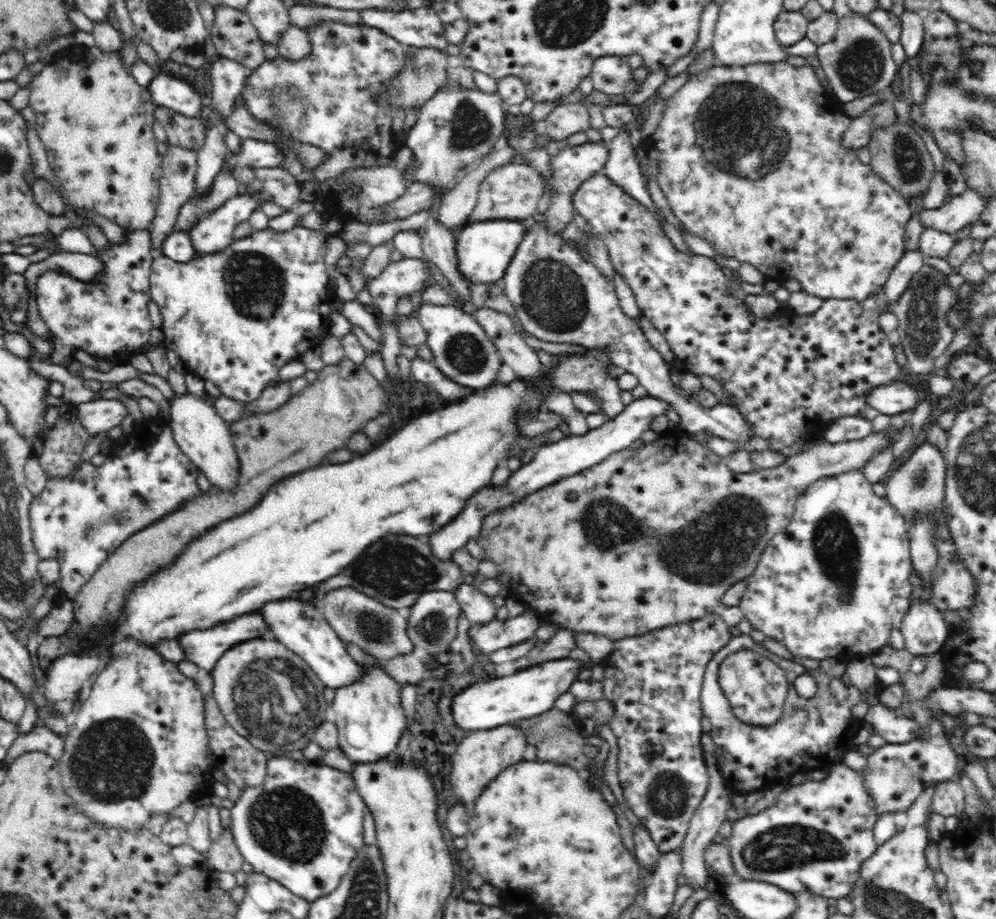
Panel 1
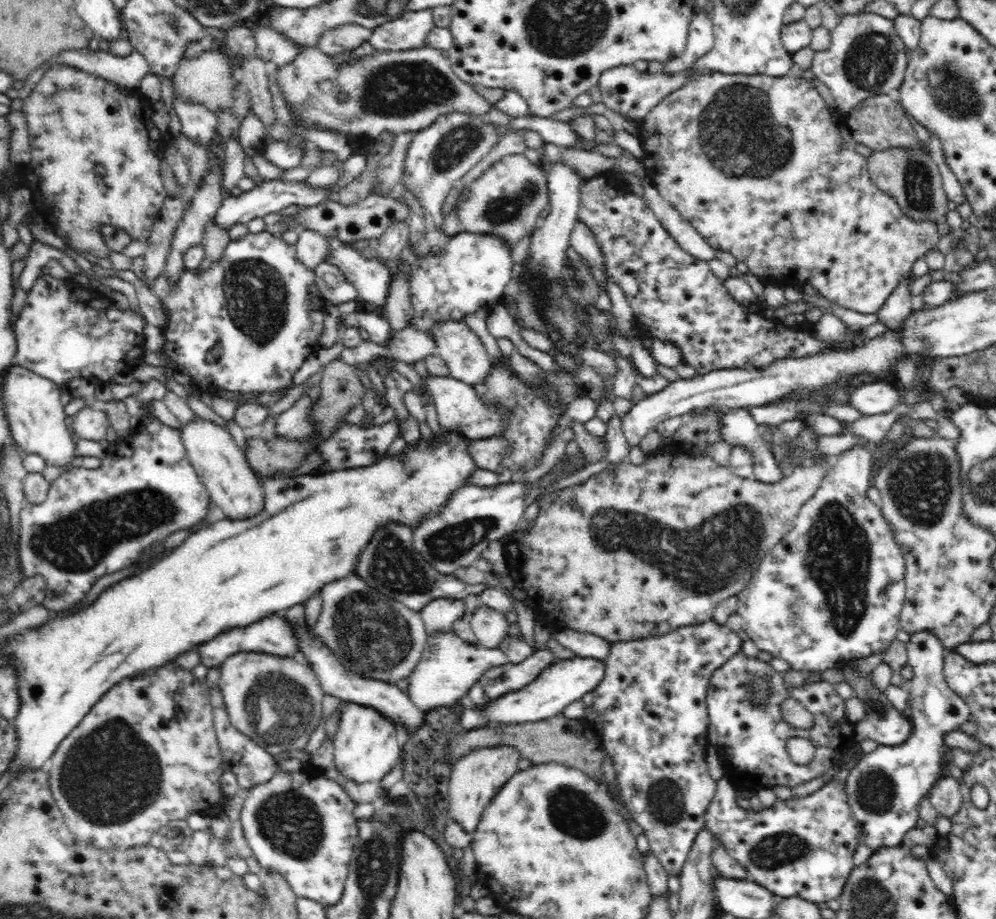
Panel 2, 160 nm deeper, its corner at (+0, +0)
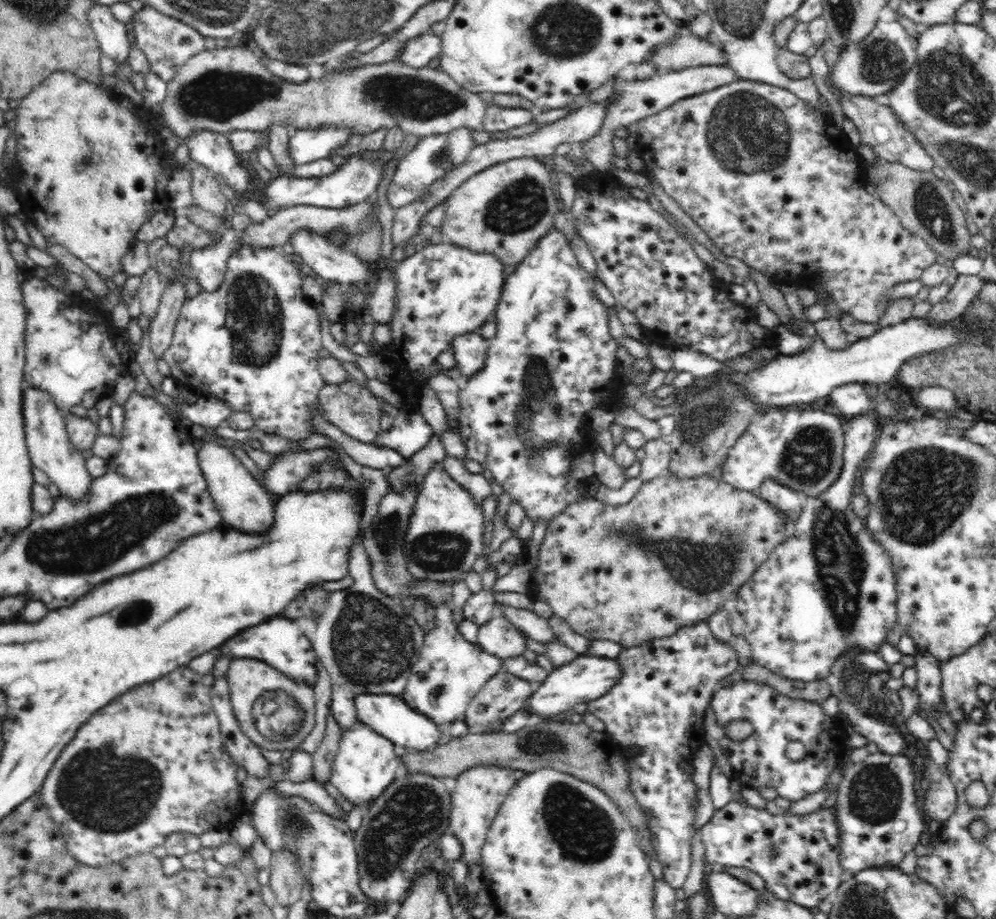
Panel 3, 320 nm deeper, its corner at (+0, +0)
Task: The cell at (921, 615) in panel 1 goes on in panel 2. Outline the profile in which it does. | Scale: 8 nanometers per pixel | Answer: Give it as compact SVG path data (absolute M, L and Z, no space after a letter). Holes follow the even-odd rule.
M922 630L922 632L914 632L914 634L910 634L910 639L906 643L907 644L907 651L908 651L908 665L912 667L914 670L914 678L907 684L907 689L909 692L909 704L912 706L912 722L914 723L914 732L910 735L910 738L906 739L905 743L892 746L892 745L878 745L878 747L870 752L866 753L864 757L862 757L851 769L848 774L846 780L846 793L848 794L847 801L849 802L853 819L856 822L861 824L861 832L863 841L861 842L862 846L866 846L868 850L871 850L873 853L876 853L882 846L900 846L903 844L904 836L906 836L906 832L910 832L912 828L915 828L921 824L920 818L918 816L918 806L920 804L920 800L928 796L930 790L934 788L938 779L941 779L943 776L946 775L945 765L944 765L944 758L946 758L946 752L949 750L949 747L945 745L945 739L943 738L944 735L953 732L954 730L959 729L959 727L968 720L971 720L972 713L970 713L970 707L964 702L963 699L960 699L958 695L953 693L953 691L947 686L945 682L945 677L943 676L943 665L944 665L944 654L947 652L944 649L944 645L942 642L939 641L939 638L933 636L931 632L927 630Z

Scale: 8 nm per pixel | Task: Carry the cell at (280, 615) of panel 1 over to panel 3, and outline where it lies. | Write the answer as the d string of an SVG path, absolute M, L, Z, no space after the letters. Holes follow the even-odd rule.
M360 694L354 699L354 702L356 703L358 721L366 725L366 727L370 727L370 729L374 730L374 733L378 733L392 741L396 746L428 752L444 740L441 732L438 732L438 726L425 715L411 710L402 700L401 696L390 694Z

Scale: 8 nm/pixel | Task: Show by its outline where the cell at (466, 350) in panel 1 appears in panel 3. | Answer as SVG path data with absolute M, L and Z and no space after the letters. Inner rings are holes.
M477 332L460 334L450 344L457 365L458 374L473 377L485 365L489 342Z

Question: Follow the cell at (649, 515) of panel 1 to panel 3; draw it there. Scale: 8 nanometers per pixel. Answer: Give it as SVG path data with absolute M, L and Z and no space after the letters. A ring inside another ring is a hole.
M671 473L656 476L648 482L643 482L630 502L620 504L620 506L610 506L589 496L584 497L580 502L566 506L562 514L552 518L546 525L546 534L538 550L538 564L529 585L529 592L534 600L550 604L553 614L568 622L574 632L593 640L607 640L622 644L626 649L641 646L642 643L651 639L669 637L682 627L706 622L711 614L719 610L726 598L730 598L730 595L749 580L775 547L791 535L788 520L783 520L783 516L769 502L762 500L753 491L738 490L721 478L716 479L709 475L710 473L702 474L698 478L684 478L684 480L674 479Z

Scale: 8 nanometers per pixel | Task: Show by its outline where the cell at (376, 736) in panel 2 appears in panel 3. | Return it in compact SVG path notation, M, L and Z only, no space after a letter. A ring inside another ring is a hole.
M364 724L355 730L344 729L332 765L329 782L353 806L372 804L396 778L400 760L394 752L394 746L392 741L374 733L374 730Z

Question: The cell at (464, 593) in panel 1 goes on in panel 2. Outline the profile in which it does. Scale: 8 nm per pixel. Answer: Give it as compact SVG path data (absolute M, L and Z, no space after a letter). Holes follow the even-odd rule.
M486 605L478 607L470 620L478 644L488 649L499 649L502 638L508 632L508 624L504 613Z

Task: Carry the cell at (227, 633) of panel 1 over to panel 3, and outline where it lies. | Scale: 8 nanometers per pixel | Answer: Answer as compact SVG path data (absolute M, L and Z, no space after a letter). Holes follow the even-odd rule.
M274 616L256 626L238 632L236 636L232 636L228 642L224 642L224 645L214 652L220 657L250 658L264 662L274 669L280 670L294 683L306 683L313 688L318 681L317 657L313 650L313 644L302 633L294 619Z

